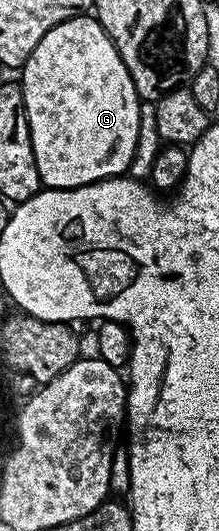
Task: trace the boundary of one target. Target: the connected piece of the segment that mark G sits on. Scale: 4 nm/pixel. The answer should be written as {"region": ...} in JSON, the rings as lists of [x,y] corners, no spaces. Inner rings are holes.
{"region":[[[70,18],[49,28],[49,32],[41,36],[41,44],[33,48],[29,60],[23,65],[21,85],[33,156],[37,160],[39,181],[44,187],[72,190],[128,173],[137,144],[141,99],[133,88],[133,80],[129,76],[129,68],[125,68],[125,60],[121,60],[113,40],[109,40],[98,18]]]}

